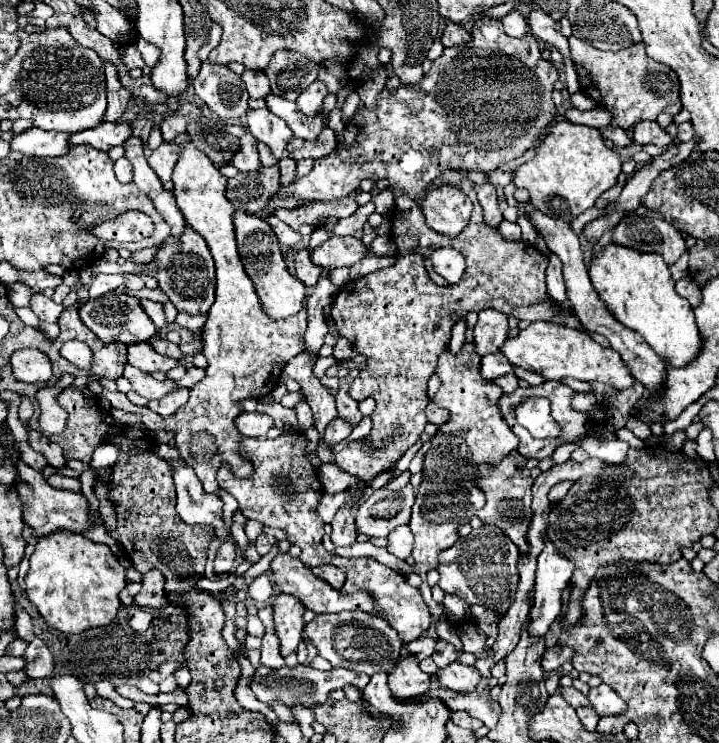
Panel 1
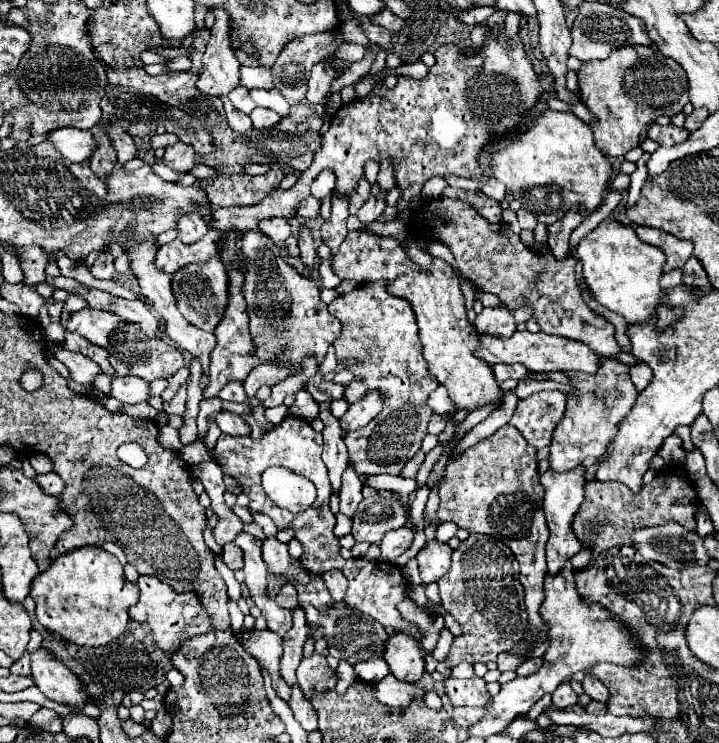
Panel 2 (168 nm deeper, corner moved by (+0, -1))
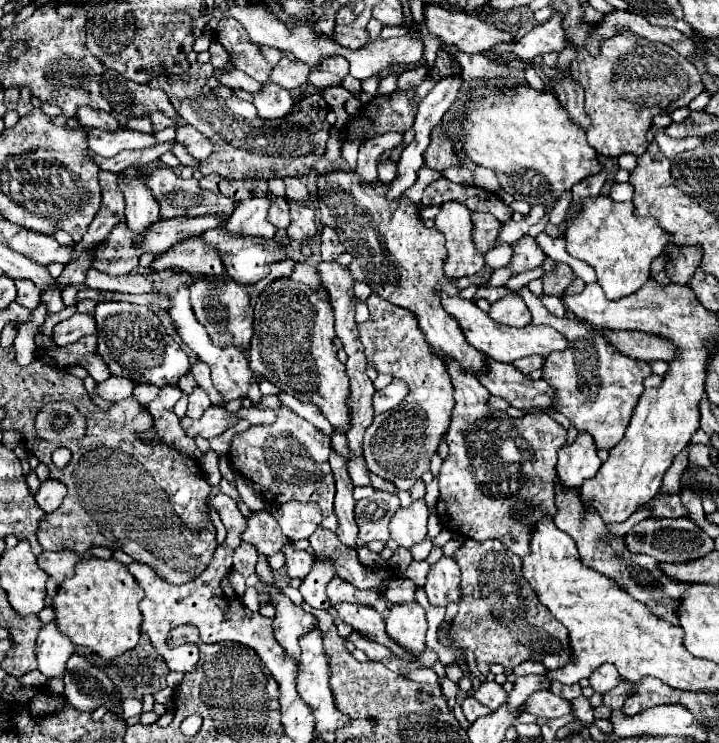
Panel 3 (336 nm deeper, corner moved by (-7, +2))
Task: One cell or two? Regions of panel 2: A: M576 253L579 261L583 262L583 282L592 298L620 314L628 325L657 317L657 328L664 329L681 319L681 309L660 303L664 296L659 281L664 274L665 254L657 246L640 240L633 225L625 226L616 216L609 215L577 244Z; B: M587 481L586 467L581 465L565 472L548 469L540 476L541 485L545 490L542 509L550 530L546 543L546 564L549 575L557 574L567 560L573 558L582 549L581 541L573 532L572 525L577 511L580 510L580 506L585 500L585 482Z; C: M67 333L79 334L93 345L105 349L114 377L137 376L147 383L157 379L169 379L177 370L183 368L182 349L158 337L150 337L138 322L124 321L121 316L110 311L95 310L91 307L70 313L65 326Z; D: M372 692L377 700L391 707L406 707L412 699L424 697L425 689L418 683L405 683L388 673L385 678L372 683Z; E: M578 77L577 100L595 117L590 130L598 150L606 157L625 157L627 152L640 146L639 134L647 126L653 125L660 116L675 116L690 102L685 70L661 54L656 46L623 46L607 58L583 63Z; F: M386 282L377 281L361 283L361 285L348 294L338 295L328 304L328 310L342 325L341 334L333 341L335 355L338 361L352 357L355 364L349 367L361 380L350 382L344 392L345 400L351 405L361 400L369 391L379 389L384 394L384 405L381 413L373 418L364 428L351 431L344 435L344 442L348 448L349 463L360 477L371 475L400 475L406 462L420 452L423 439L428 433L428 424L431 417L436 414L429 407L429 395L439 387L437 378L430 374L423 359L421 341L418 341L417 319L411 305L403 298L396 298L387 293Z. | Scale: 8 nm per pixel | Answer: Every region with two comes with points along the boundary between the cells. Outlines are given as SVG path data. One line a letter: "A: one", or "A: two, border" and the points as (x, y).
A: one
B: one
C: two, border (123, 321), (108, 334), (108, 344), (105, 349)
D: one
E: one
F: one

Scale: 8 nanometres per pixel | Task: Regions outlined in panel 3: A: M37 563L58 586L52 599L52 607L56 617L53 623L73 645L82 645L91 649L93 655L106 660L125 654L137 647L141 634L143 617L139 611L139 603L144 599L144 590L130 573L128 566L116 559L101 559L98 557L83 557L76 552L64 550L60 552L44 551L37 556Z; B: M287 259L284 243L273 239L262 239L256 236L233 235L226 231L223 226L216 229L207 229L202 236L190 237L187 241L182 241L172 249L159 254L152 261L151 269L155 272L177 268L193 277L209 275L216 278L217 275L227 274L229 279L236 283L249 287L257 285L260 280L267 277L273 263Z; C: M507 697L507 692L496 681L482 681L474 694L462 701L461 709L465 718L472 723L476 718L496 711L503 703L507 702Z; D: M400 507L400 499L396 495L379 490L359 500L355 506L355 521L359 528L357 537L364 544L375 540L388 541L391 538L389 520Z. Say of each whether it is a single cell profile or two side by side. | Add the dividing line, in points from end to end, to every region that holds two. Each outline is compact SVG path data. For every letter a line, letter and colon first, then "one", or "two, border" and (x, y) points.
A: two, border (83, 557), (73, 567), (70, 576), (58, 586)
B: two, border (201, 236), (218, 254), (225, 273)
C: two, border (471, 697), (473, 696), (491, 710)
D: one

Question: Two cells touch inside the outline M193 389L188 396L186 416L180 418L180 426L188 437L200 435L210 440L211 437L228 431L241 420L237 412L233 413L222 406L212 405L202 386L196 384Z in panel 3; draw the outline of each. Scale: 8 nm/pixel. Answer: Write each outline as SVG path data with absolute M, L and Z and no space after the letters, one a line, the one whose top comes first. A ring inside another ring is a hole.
M196 384L196 387L193 389L194 391L188 396L186 416L190 417L190 419L198 420L204 415L206 409L212 406L212 403L202 386Z
M212 405L206 409L204 415L198 420L190 419L187 416L180 418L180 426L190 438L200 435L200 437L210 440L211 437L228 431L240 420L241 417L238 417L237 412L233 413L222 406Z

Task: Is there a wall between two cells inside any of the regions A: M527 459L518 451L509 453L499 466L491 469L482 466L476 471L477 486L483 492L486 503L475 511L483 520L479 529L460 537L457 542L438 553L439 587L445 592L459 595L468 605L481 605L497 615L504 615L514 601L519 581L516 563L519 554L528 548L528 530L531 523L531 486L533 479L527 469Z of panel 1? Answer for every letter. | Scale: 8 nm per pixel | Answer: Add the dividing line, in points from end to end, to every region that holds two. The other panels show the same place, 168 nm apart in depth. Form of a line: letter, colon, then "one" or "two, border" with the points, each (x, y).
A: two, border (484, 524), (498, 526), (518, 548), (520, 553)

